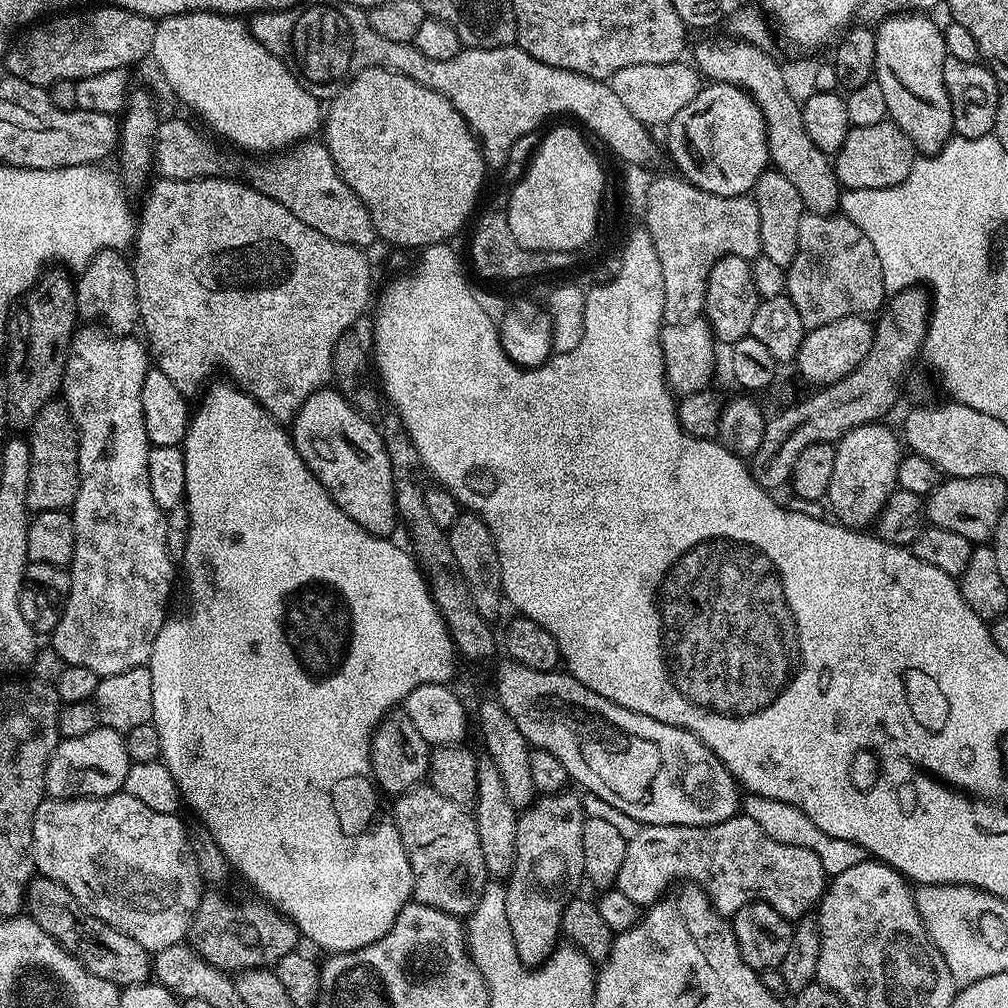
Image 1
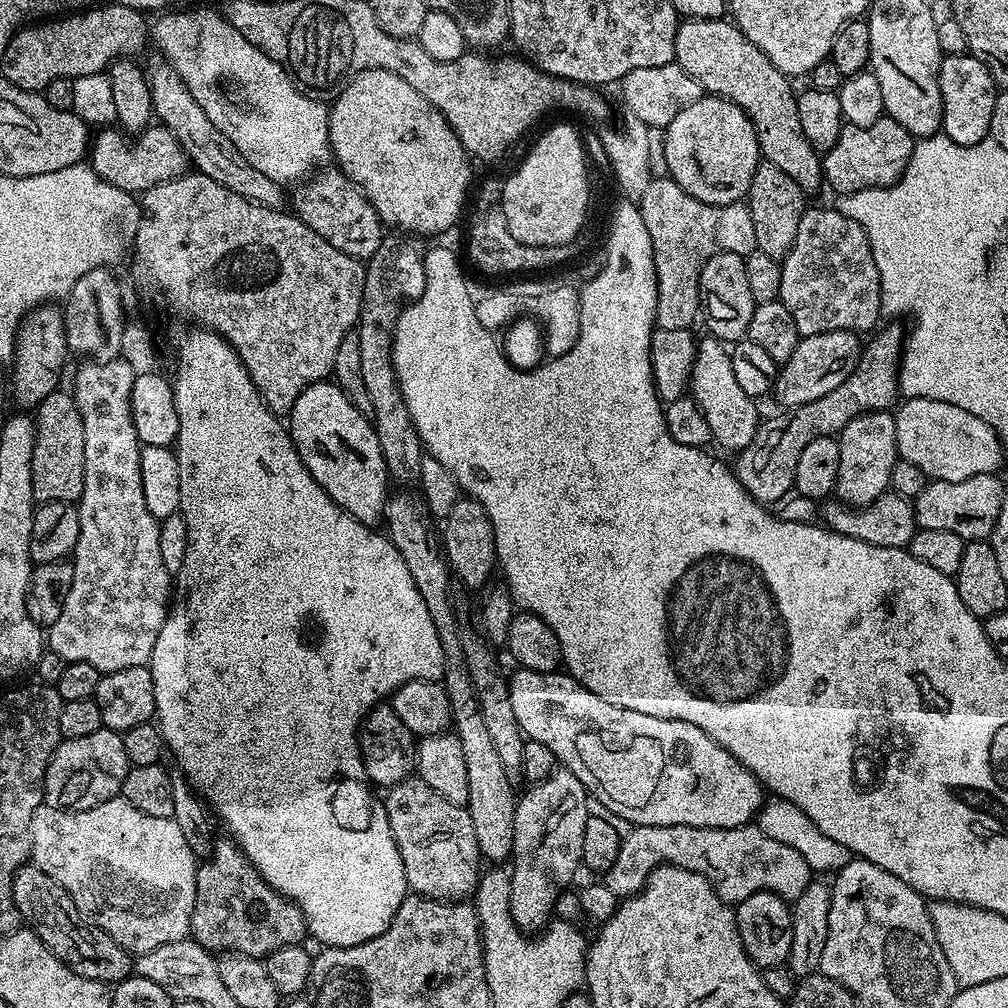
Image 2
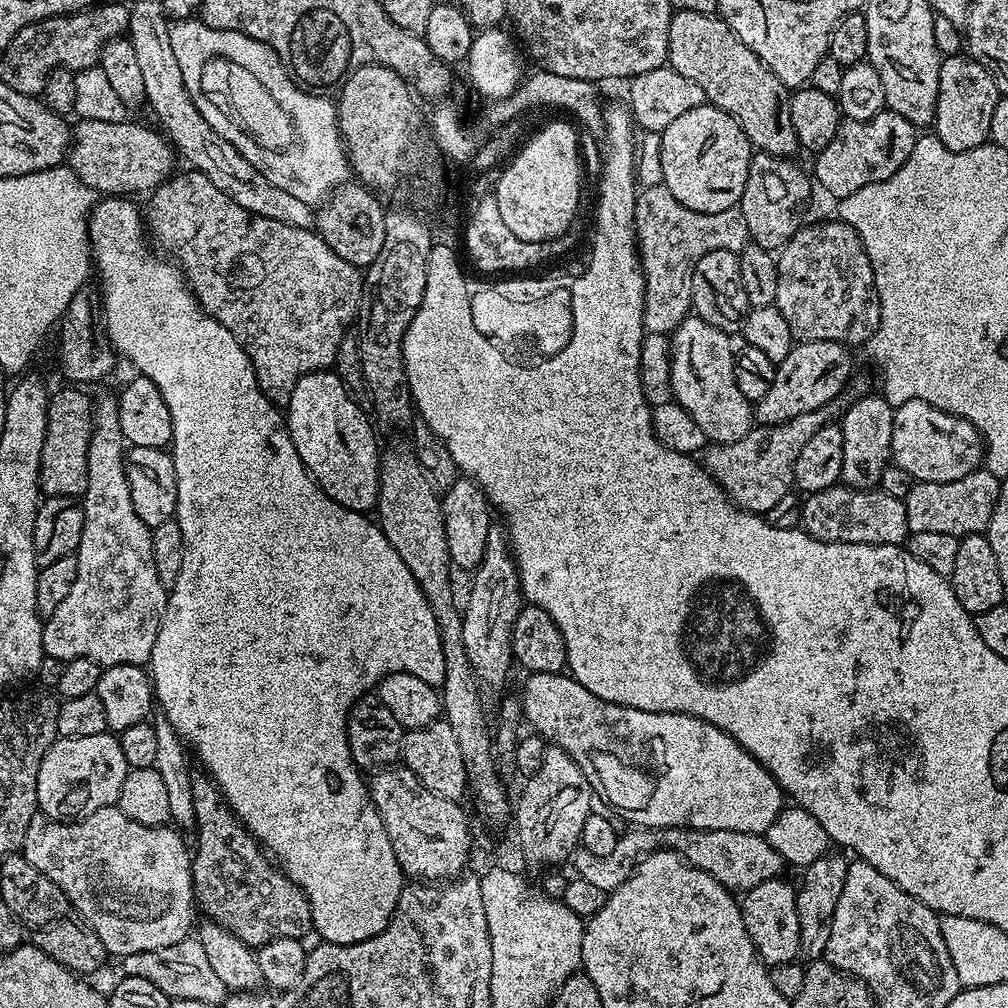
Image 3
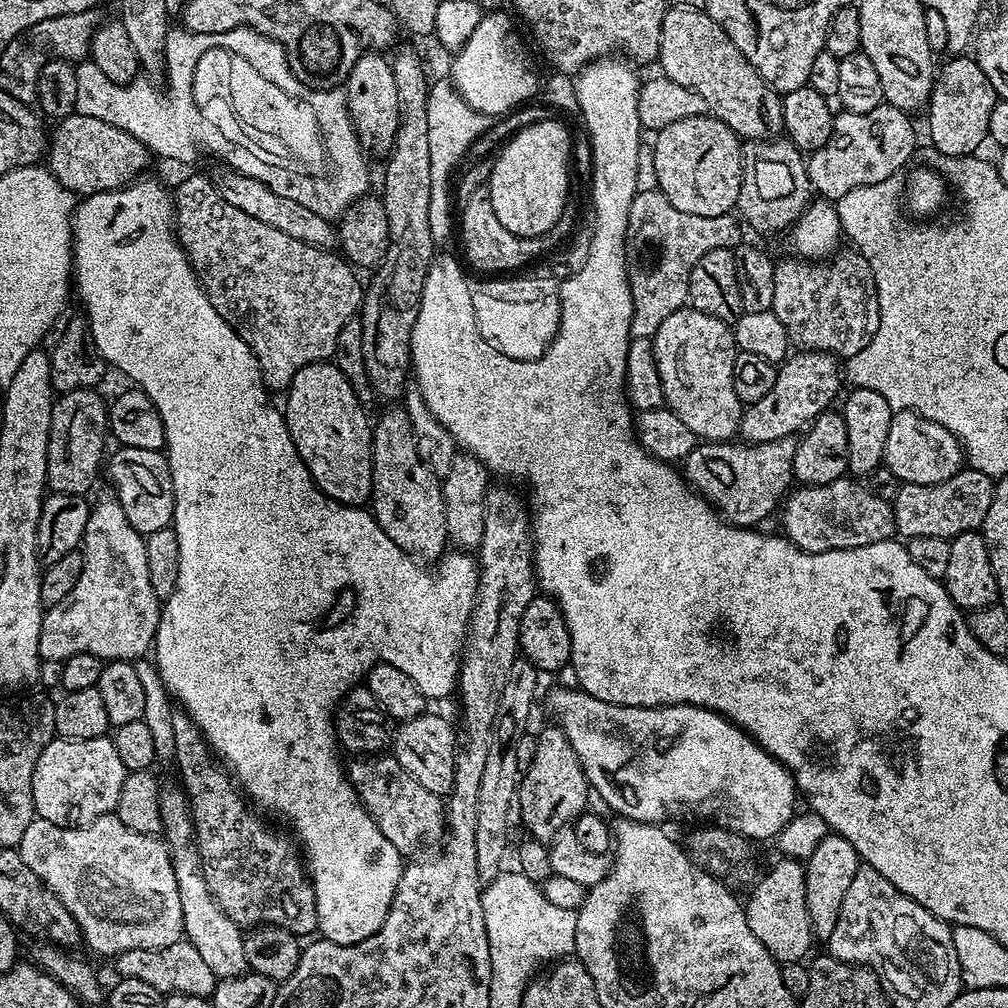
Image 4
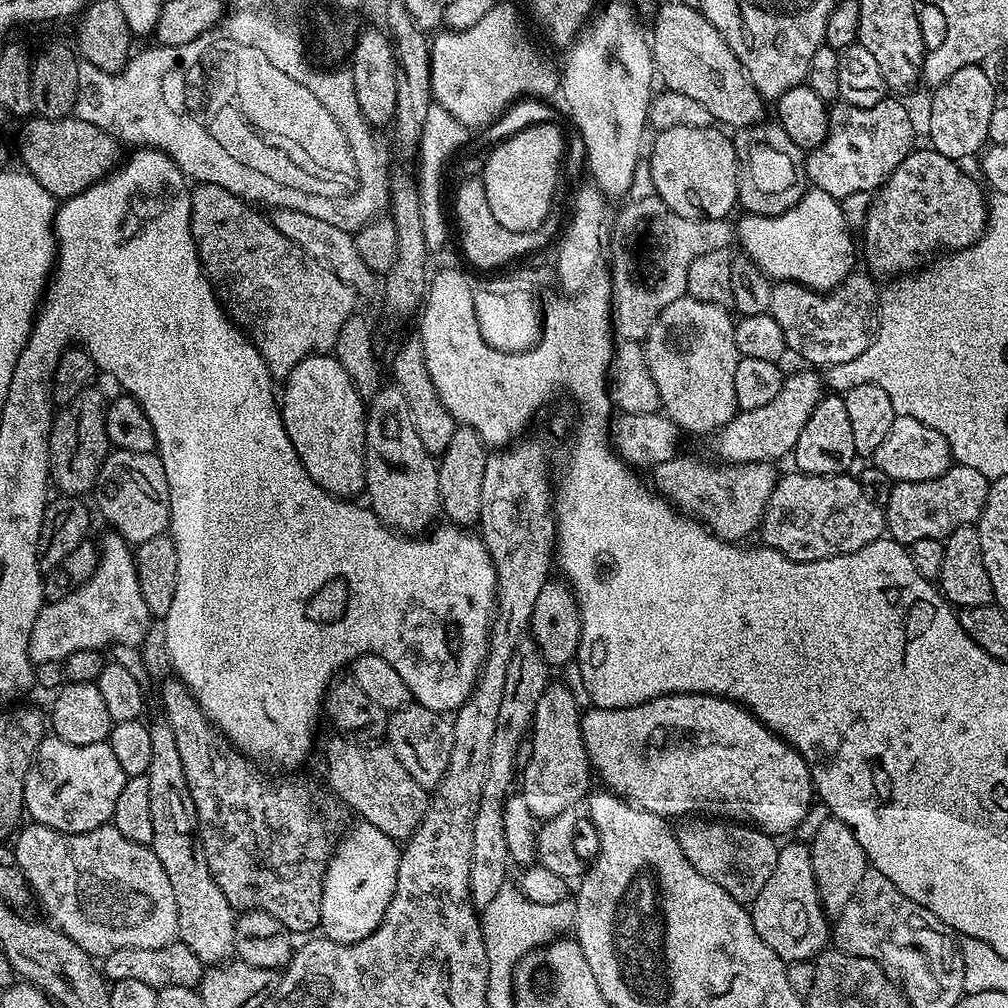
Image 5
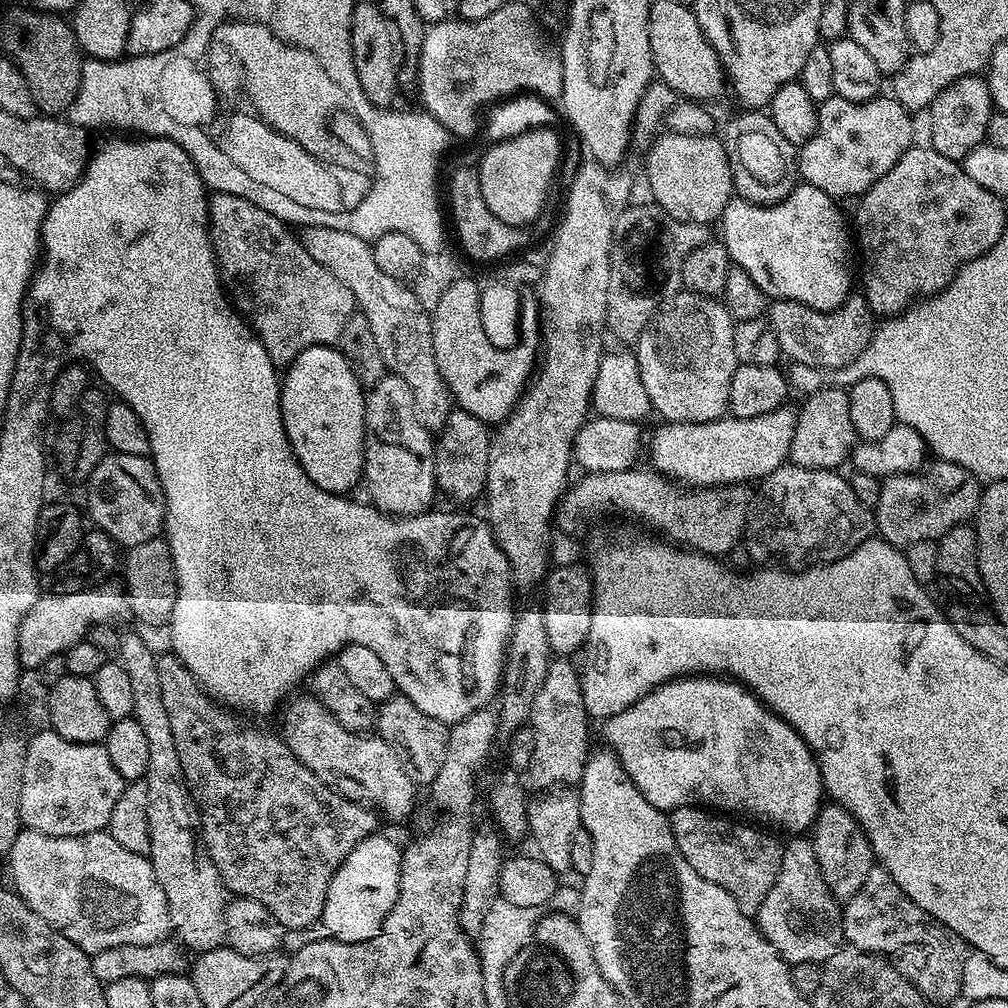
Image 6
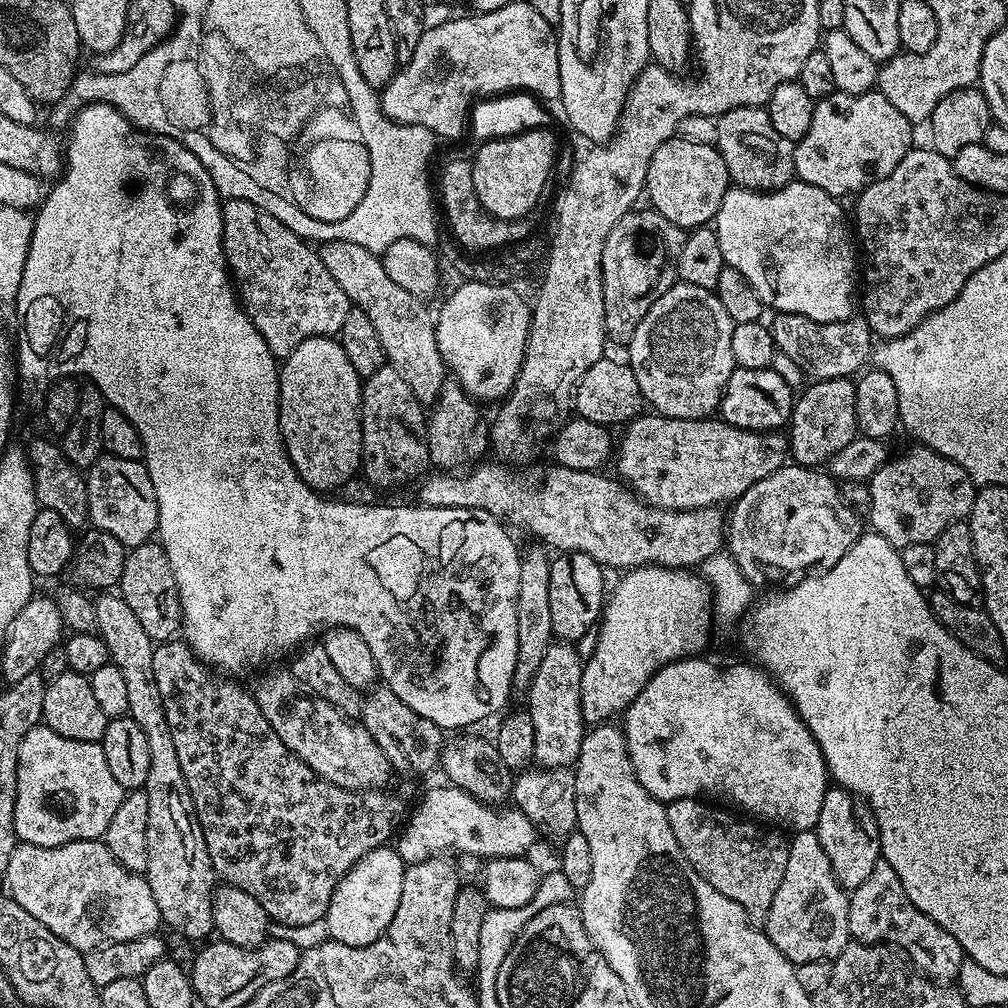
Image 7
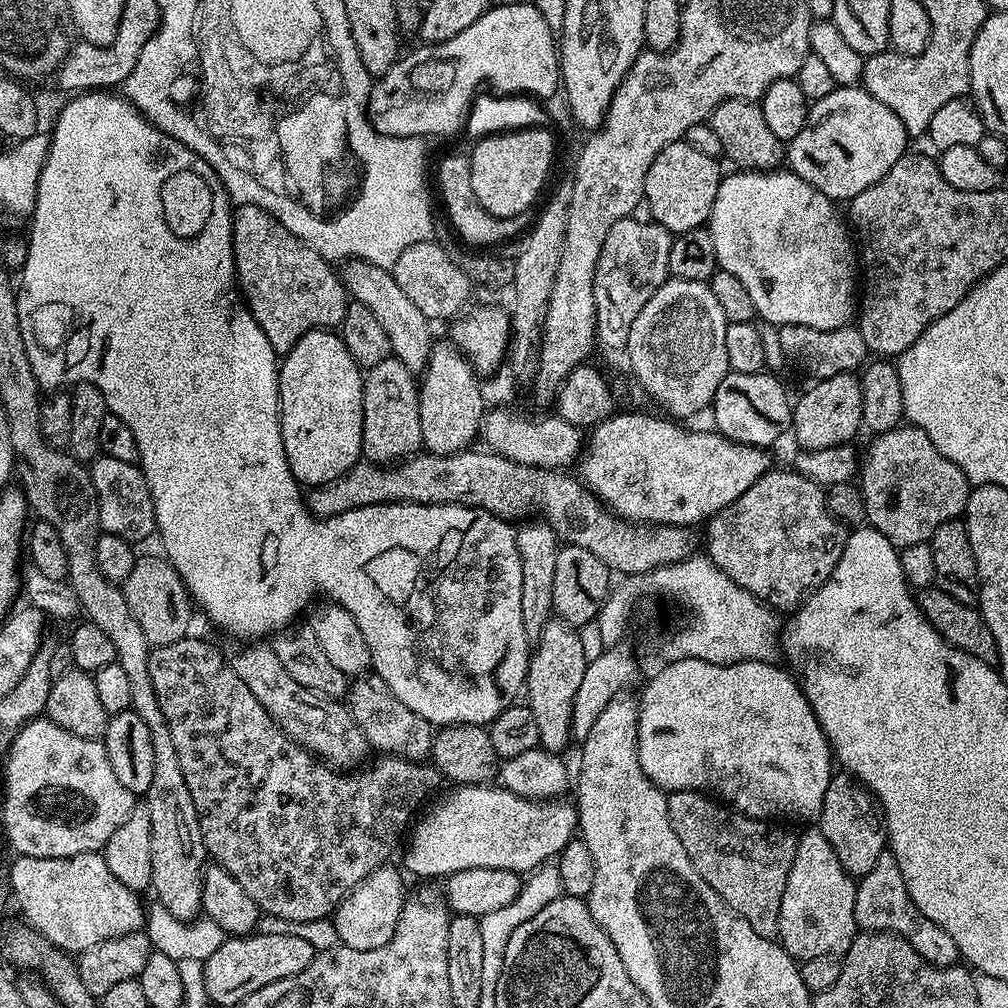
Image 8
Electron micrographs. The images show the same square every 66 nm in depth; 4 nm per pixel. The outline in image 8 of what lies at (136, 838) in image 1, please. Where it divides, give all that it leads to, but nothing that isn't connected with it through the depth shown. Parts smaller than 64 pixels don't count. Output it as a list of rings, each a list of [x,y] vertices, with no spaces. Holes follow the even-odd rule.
[[[100,852],[74,854],[70,858],[16,856],[13,861],[12,873],[8,876],[12,883],[11,895],[20,903],[20,908],[24,911],[23,919],[37,932],[41,932],[55,948],[61,948],[69,954],[79,954],[90,950],[90,946],[98,946],[98,942],[138,932],[145,927],[146,908],[145,905],[140,905],[141,897],[132,889],[122,886],[122,882],[118,882],[118,878],[110,874],[110,866],[106,866]]]

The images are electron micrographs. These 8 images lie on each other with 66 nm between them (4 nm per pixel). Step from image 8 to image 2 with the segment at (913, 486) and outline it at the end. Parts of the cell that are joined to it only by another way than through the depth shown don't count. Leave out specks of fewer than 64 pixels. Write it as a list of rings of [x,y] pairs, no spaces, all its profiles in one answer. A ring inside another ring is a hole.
[[[997,473],[974,474],[974,478],[962,478],[962,482],[942,482],[934,480],[925,483],[924,488],[914,498],[916,527],[926,530],[950,530],[966,542],[988,540],[998,522],[1002,510],[1002,494],[1006,484]]]

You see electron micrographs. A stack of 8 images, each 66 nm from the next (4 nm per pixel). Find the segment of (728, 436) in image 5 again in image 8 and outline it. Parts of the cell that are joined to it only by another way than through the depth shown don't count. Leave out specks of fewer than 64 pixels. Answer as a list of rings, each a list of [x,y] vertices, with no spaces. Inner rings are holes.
[[[620,410],[609,416],[608,419],[601,420],[591,429],[590,435],[587,437],[586,447],[578,461],[579,479],[585,488],[595,492],[607,507],[625,520],[631,520],[637,524],[676,524],[679,528],[697,526],[696,524],[700,523],[700,525],[703,525],[709,518],[718,515],[723,508],[730,506],[730,502],[742,498],[742,494],[746,494],[746,490],[750,490],[750,486],[754,486],[754,482],[758,482],[758,478],[762,478],[765,472],[773,467],[772,460],[768,457],[769,453],[763,448],[755,448],[749,444],[735,444],[733,440],[727,440],[725,436],[721,436],[715,430],[687,432],[680,425],[683,423],[675,422],[670,418],[663,419],[659,420],[656,416],[647,416],[644,412],[623,412],[623,410]]]

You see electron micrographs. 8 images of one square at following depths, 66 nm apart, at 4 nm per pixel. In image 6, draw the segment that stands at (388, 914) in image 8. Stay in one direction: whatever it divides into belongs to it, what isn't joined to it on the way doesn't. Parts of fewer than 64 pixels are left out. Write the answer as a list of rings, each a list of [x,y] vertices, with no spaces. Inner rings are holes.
[[[380,835],[367,836],[358,846],[354,846],[330,882],[322,928],[328,931],[325,933],[331,939],[353,944],[374,938],[374,934],[382,930],[382,922],[386,922],[386,914],[390,914],[398,898],[402,848]]]

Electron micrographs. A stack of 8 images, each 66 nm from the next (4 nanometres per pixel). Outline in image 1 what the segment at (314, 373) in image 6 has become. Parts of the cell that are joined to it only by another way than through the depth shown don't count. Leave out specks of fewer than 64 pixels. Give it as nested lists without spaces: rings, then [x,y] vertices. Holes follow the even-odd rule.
[[[325,386],[306,398],[302,410],[290,421],[290,435],[302,462],[322,482],[328,497],[358,526],[388,538],[396,524],[398,528],[394,478],[381,429],[372,423],[339,392]]]

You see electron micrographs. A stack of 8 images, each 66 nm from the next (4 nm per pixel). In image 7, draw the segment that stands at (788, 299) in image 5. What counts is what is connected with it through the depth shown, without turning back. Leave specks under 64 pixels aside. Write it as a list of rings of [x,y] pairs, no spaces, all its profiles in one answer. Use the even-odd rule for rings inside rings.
[[[777,312],[771,318],[770,327],[776,350],[786,354],[786,358],[794,361],[805,377],[812,376],[808,378],[813,381],[855,377],[873,355],[874,337],[863,315],[853,314],[842,322],[814,322],[789,312]]]

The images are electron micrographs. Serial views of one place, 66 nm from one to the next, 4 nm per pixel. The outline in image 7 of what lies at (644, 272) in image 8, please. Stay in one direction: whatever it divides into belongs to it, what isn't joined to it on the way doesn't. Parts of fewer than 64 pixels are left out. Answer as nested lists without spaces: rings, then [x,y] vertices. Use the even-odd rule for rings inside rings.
[[[655,210],[627,212],[610,230],[606,246],[602,246],[602,298],[604,299],[604,330],[609,341],[626,342],[634,334],[638,322],[678,283],[676,259],[682,254],[686,235],[670,218],[662,218]]]

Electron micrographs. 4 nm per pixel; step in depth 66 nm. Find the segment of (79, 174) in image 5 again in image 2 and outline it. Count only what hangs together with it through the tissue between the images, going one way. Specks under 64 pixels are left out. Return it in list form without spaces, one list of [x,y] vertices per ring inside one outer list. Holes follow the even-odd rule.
[[[159,122],[131,138],[112,126],[97,132],[100,133],[97,136],[95,133],[90,144],[90,168],[110,186],[118,186],[133,194],[143,194],[154,186],[176,180],[189,171],[190,161],[178,138]]]

